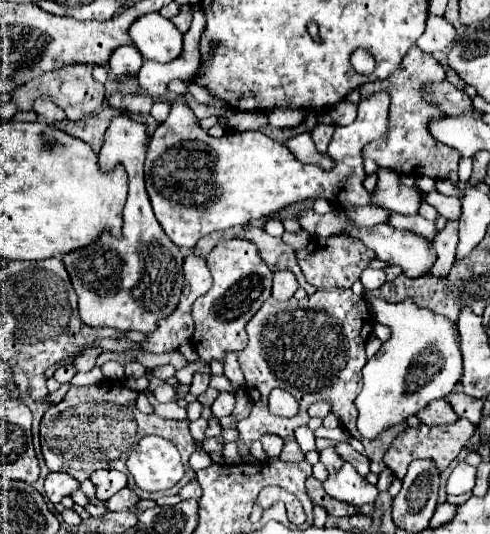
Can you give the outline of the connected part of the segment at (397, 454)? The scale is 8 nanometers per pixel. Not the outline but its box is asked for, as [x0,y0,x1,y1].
[384,419,474,479]

